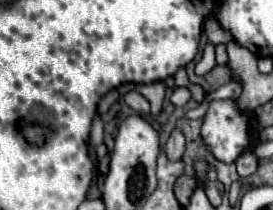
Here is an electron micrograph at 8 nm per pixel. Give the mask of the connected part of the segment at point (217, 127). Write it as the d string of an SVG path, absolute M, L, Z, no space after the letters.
M233 98L209 102L203 116L201 138L215 160L225 164L235 162L245 150L251 148L251 132L251 118L239 112Z

